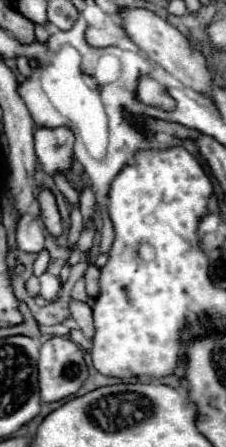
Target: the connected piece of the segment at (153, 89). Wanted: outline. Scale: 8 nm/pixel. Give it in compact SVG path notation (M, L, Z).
M142 77L138 83L138 97L148 103L148 105L156 105L162 107L166 111L174 109L174 99L170 99L170 95L166 95L166 89L162 83L150 79L150 77Z

